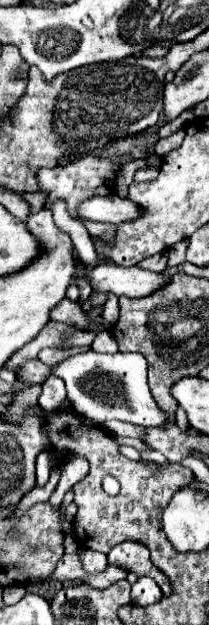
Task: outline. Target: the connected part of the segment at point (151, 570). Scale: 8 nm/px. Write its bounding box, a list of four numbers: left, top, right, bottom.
[107,542,171,596]

